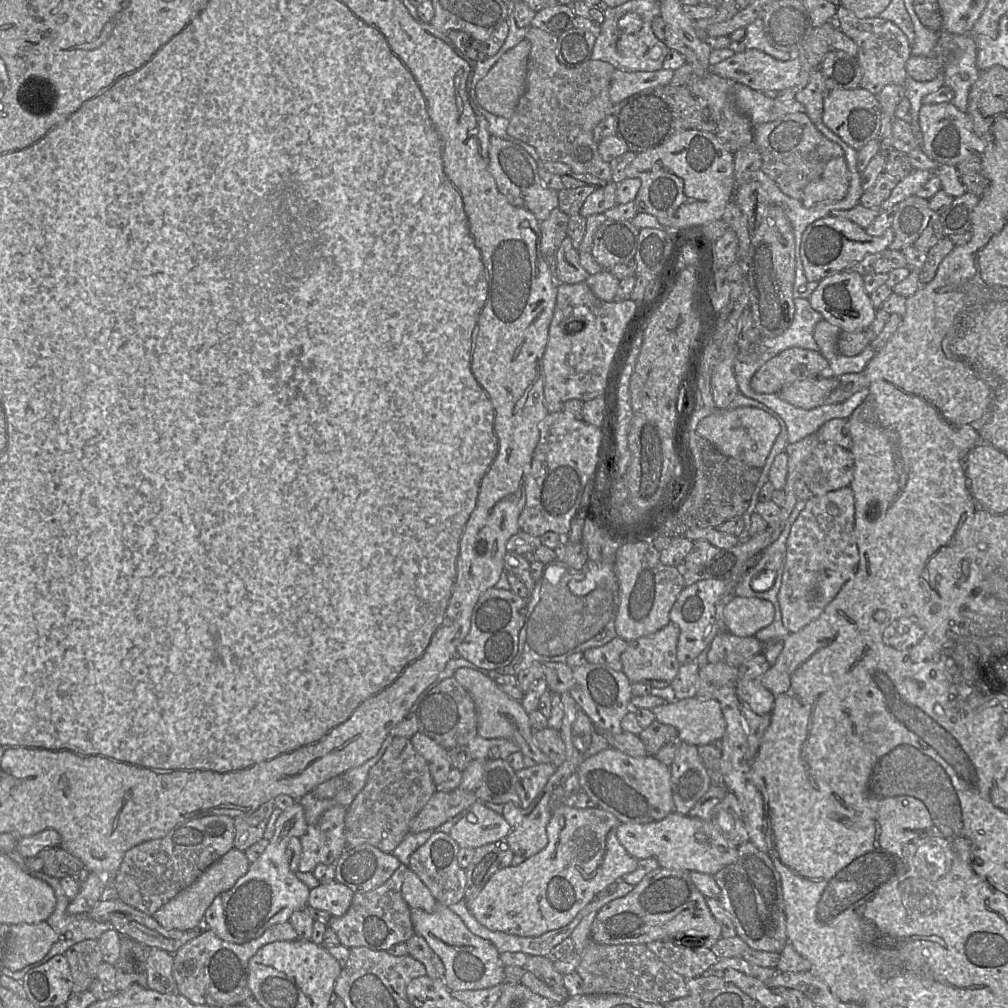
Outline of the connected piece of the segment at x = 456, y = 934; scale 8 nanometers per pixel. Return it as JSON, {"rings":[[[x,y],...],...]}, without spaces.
{"rings":[[[437,902],[437,909],[432,913],[412,908],[410,915],[414,932],[422,936],[442,960],[444,982],[450,991],[485,989],[504,983],[504,965],[496,947],[489,940],[473,934],[448,906]]]}

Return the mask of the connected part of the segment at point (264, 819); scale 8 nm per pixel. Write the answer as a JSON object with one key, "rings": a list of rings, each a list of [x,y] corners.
{"rings":[[[270,800],[251,814],[234,817],[236,849],[245,851],[263,838],[266,825],[275,807],[274,801]]]}

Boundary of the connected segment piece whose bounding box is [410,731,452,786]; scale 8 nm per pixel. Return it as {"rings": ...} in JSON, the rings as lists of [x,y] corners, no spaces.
{"rings":[[[420,731],[410,740],[414,749],[427,761],[435,785],[442,784],[452,769],[447,750]]]}

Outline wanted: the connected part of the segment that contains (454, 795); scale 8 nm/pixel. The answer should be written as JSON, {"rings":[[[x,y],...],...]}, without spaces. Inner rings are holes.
{"rings":[[[459,788],[449,792],[437,790],[411,821],[409,831],[418,833],[436,830],[477,801],[474,791],[464,791]]]}

